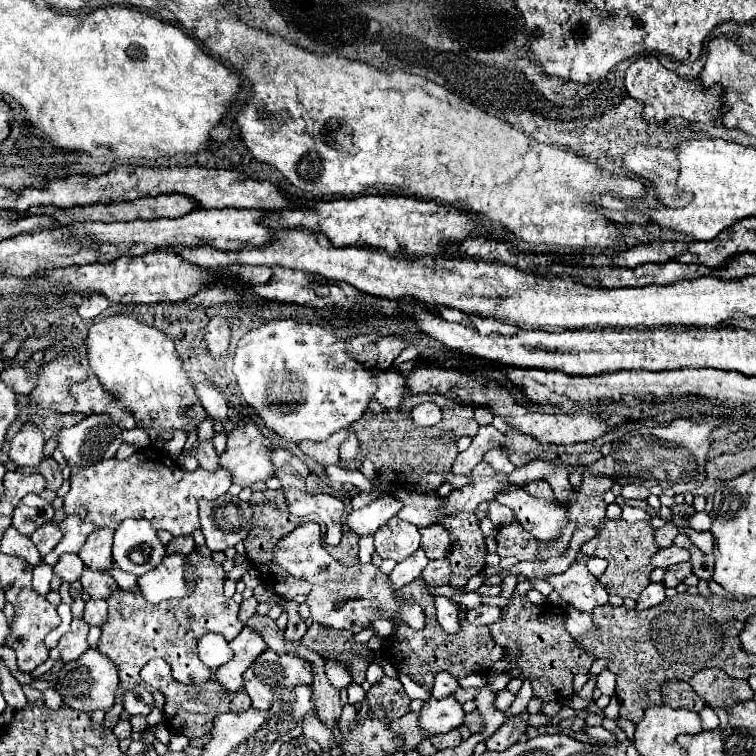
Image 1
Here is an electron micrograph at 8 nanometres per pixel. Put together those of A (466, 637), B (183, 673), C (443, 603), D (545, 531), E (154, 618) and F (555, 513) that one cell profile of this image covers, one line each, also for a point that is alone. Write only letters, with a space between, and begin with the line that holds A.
A
B E
C
D F

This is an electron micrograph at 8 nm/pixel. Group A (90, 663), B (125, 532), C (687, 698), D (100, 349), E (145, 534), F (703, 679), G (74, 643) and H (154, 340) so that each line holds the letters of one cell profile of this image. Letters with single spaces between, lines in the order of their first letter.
A
B E
C
D H
F
G

